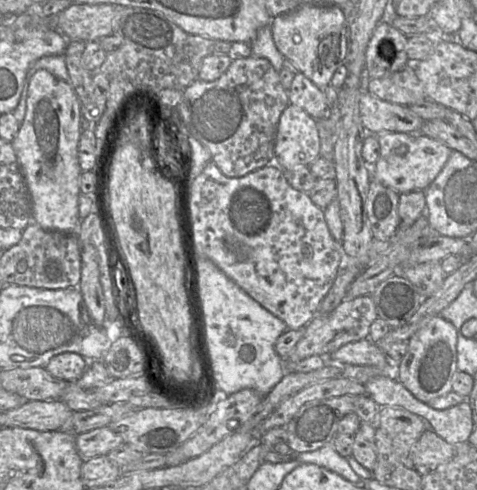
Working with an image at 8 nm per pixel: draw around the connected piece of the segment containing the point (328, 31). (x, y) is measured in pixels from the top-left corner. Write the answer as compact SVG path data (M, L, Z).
M305 4L272 18L269 26L278 51L320 89L330 84L336 69L346 61L348 28L337 5Z

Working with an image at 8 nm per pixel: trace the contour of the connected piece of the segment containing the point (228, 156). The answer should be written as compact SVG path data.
M250 56L234 58L226 72L215 81L196 79L183 90L176 108L189 133L209 151L211 161L220 171L227 177L243 177L274 163L277 127L281 113L288 104L287 91L272 64L265 58Z

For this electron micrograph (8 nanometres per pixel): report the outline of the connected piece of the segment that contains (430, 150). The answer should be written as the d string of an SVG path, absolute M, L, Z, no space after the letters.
M391 132L375 134L380 153L371 167L371 177L399 194L425 191L448 161L452 149L444 143L422 134Z

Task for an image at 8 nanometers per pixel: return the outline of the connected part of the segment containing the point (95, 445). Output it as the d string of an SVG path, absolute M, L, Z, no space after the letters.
M108 426L96 428L75 436L76 449L86 459L107 455L124 441L122 437L112 431Z

